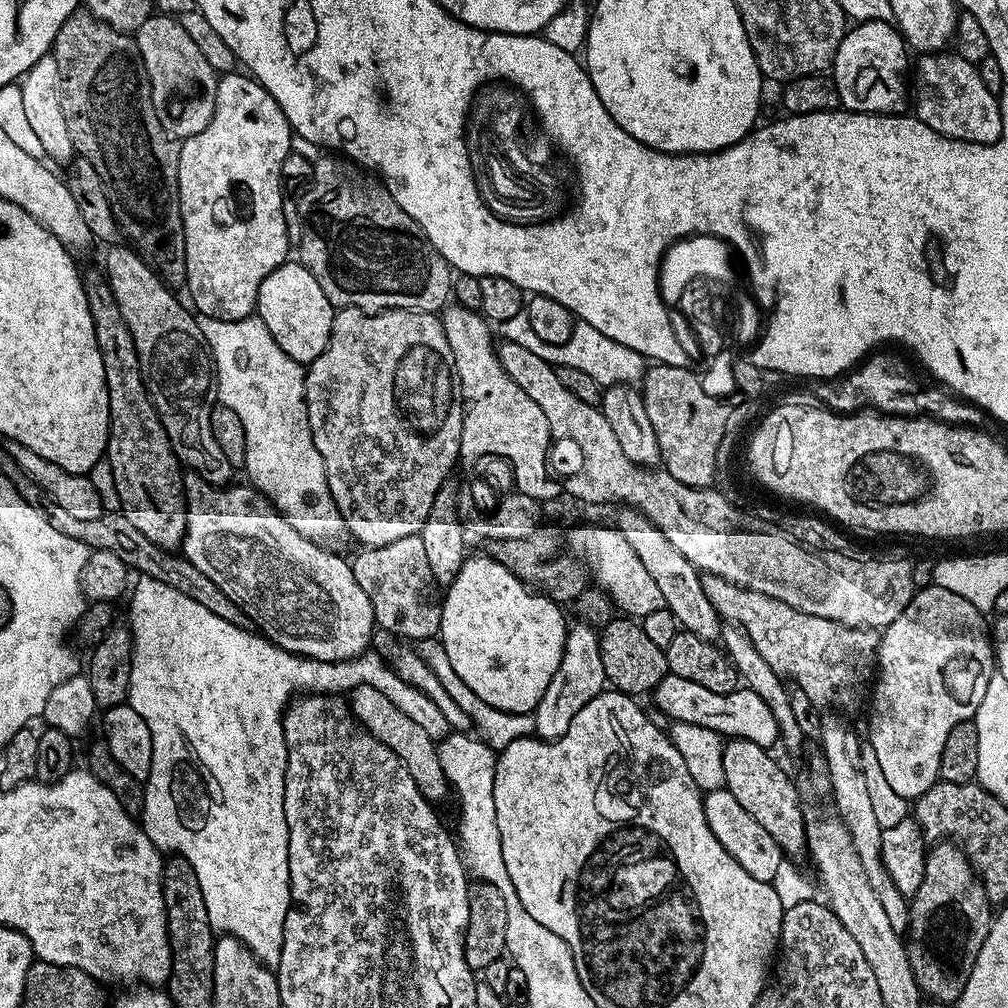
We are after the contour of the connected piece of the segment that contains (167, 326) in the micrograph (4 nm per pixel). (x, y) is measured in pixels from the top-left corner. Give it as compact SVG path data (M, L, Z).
M123 247L112 248L105 254L103 275L118 302L118 310L122 310L130 338L134 338L150 402L181 465L206 482L227 485L234 469L210 431L210 410L218 397L208 338L202 334L199 319L176 301L177 293L153 272L147 260L135 248Z

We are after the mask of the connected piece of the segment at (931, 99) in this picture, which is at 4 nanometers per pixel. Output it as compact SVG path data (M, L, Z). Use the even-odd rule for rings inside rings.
M948 50L929 52L917 60L920 60L914 64L914 114L917 118L926 122L930 130L951 140L993 144L1002 134L1000 101L997 93L986 90L979 67Z

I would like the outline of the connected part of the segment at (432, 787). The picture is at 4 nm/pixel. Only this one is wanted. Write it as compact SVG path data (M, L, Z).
M360 684L351 689L351 696L350 711L352 715L374 739L382 742L382 746L386 746L390 750L394 750L394 754L398 754L398 758L404 763L406 770L410 770L410 778L414 778L418 790L422 790L425 798L439 802L447 792L450 792L447 776L442 768L442 762L439 761L437 741L432 740L430 734L426 734L426 730L421 730L414 723L414 718L402 714L402 710L398 710L398 706L394 706L394 702L390 702L390 698L386 698L386 694L382 694L382 690L374 690L374 686Z

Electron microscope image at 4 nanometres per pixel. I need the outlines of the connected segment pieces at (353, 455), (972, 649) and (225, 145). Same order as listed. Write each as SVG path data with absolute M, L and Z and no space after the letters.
M342 308L339 309L332 317L332 329L330 330L330 338L326 350L322 350L322 354L318 354L318 358L314 358L312 363L307 365L304 374L304 401L306 402L306 414L310 422L310 434L314 438L314 446L318 450L318 454L322 454L322 462L326 466L326 482L330 486L330 494L334 498L334 502L340 511L340 517L344 519L345 529L350 533L353 532L358 539L361 540L361 545L377 548L378 546L386 546L390 542L398 542L398 538L406 538L419 533L420 527L426 522L426 518L432 509L434 502L434 494L438 494L438 486L442 486L442 482L449 479L453 475L452 467L458 464L460 460L460 439L462 438L462 418L463 411L456 410L452 412L452 403L457 403L458 400L458 381L454 375L452 366L452 351L450 350L450 342L446 342L446 330L444 329L443 319L439 315L431 312L414 312L411 310L389 310L387 312L363 312L361 308Z
M933 582L928 586L921 592L920 589L913 591L906 610L902 610L902 614L879 633L877 669L870 688L872 709L868 712L867 743L878 758L878 767L886 783L893 788L894 794L909 802L915 802L940 780L942 745L954 726L975 717L996 668L994 640L990 635L989 621L988 624L984 621L987 620L985 613L952 590L942 589Z
M233 70L216 81L216 105L212 120L198 134L180 144L178 190L186 242L186 289L200 316L215 320L241 320L256 312L262 282L289 259L286 222L282 214L284 190L280 182L282 162L292 151L293 130L286 114L269 92L251 76Z

